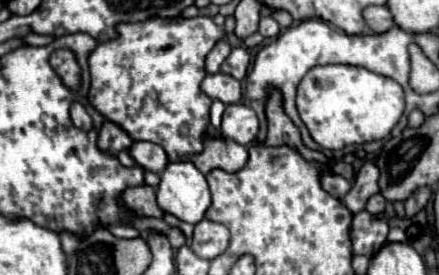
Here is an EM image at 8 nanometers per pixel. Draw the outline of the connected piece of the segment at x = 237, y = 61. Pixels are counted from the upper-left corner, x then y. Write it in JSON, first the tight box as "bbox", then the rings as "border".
{"bbox":[220,47,250,79],"border":[[[238,47],[238,49],[232,49],[226,63],[222,63],[220,71],[226,73],[226,75],[232,75],[236,79],[244,79],[246,73],[248,73],[248,63],[250,63],[250,57],[248,57],[246,49]]]}

